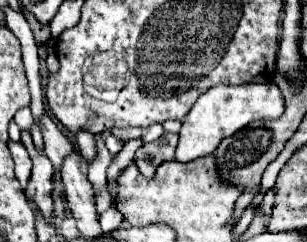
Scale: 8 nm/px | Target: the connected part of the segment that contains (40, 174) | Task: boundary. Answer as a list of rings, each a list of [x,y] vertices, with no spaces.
[[[23,130],[21,132],[21,142],[25,144],[31,160],[33,160],[33,170],[31,170],[31,180],[27,186],[27,196],[29,202],[47,216],[47,220],[53,220],[53,200],[51,200],[51,190],[53,190],[53,166],[51,160],[45,156],[45,152],[39,152],[31,140],[31,132]]]

